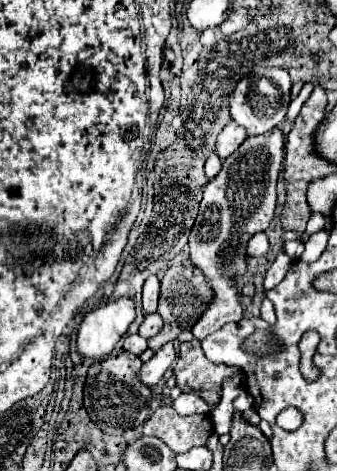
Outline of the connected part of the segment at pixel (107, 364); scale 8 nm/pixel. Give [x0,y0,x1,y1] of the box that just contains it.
[84,351,152,435]

